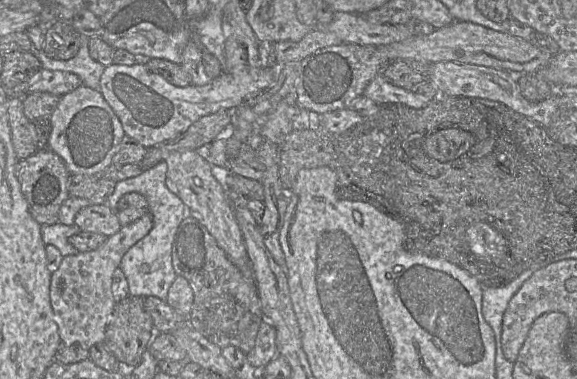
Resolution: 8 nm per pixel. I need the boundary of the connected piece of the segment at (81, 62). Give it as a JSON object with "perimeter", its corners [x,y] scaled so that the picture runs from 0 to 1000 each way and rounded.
{"perimeter":[[[140,95],[135,140],[113,161],[85,153],[75,135],[59,137],[75,182],[132,195],[140,208],[142,224],[173,243],[173,206],[182,177],[158,153],[153,106],[154,100]]]}

